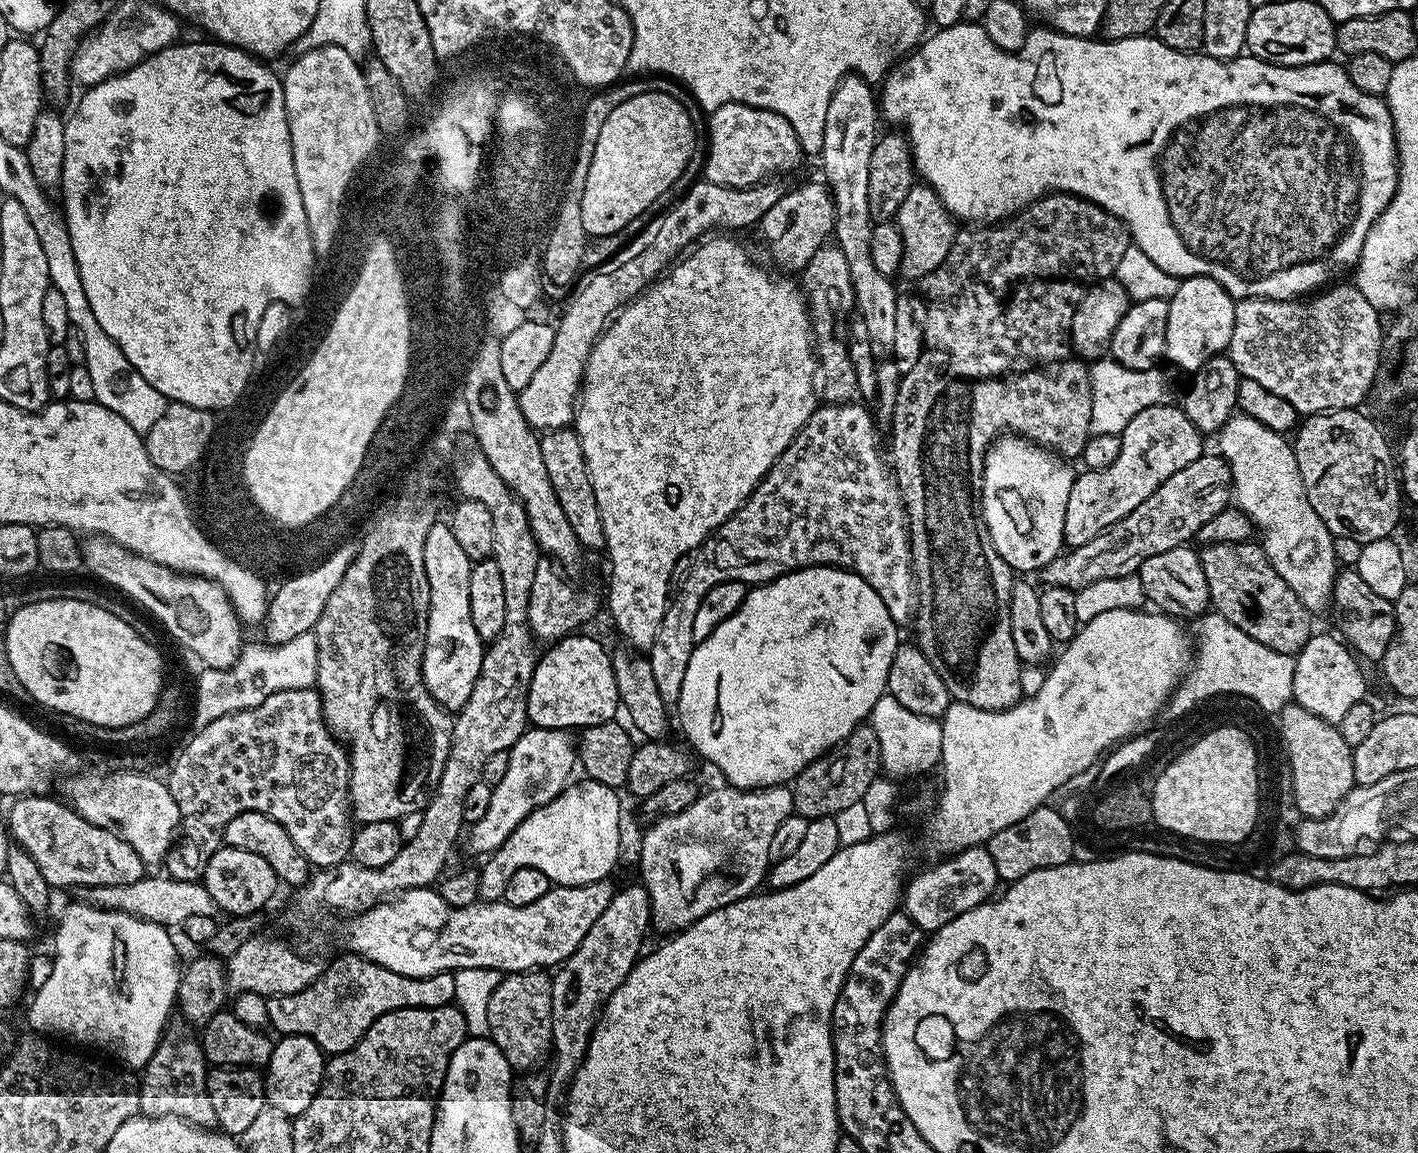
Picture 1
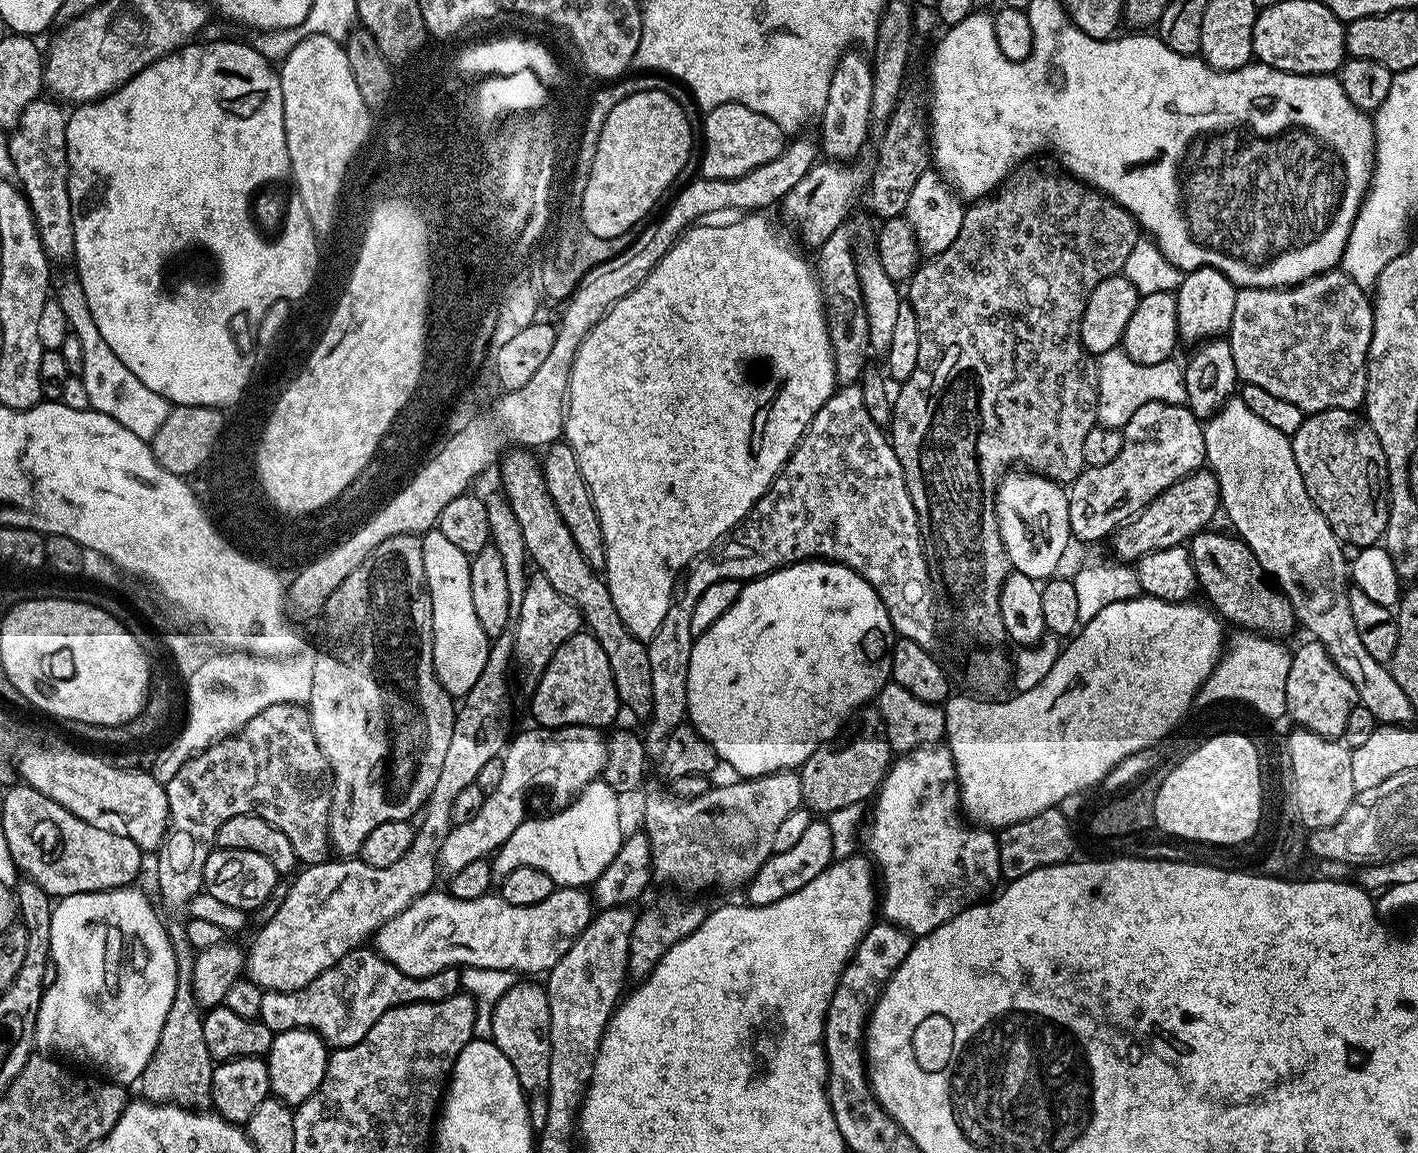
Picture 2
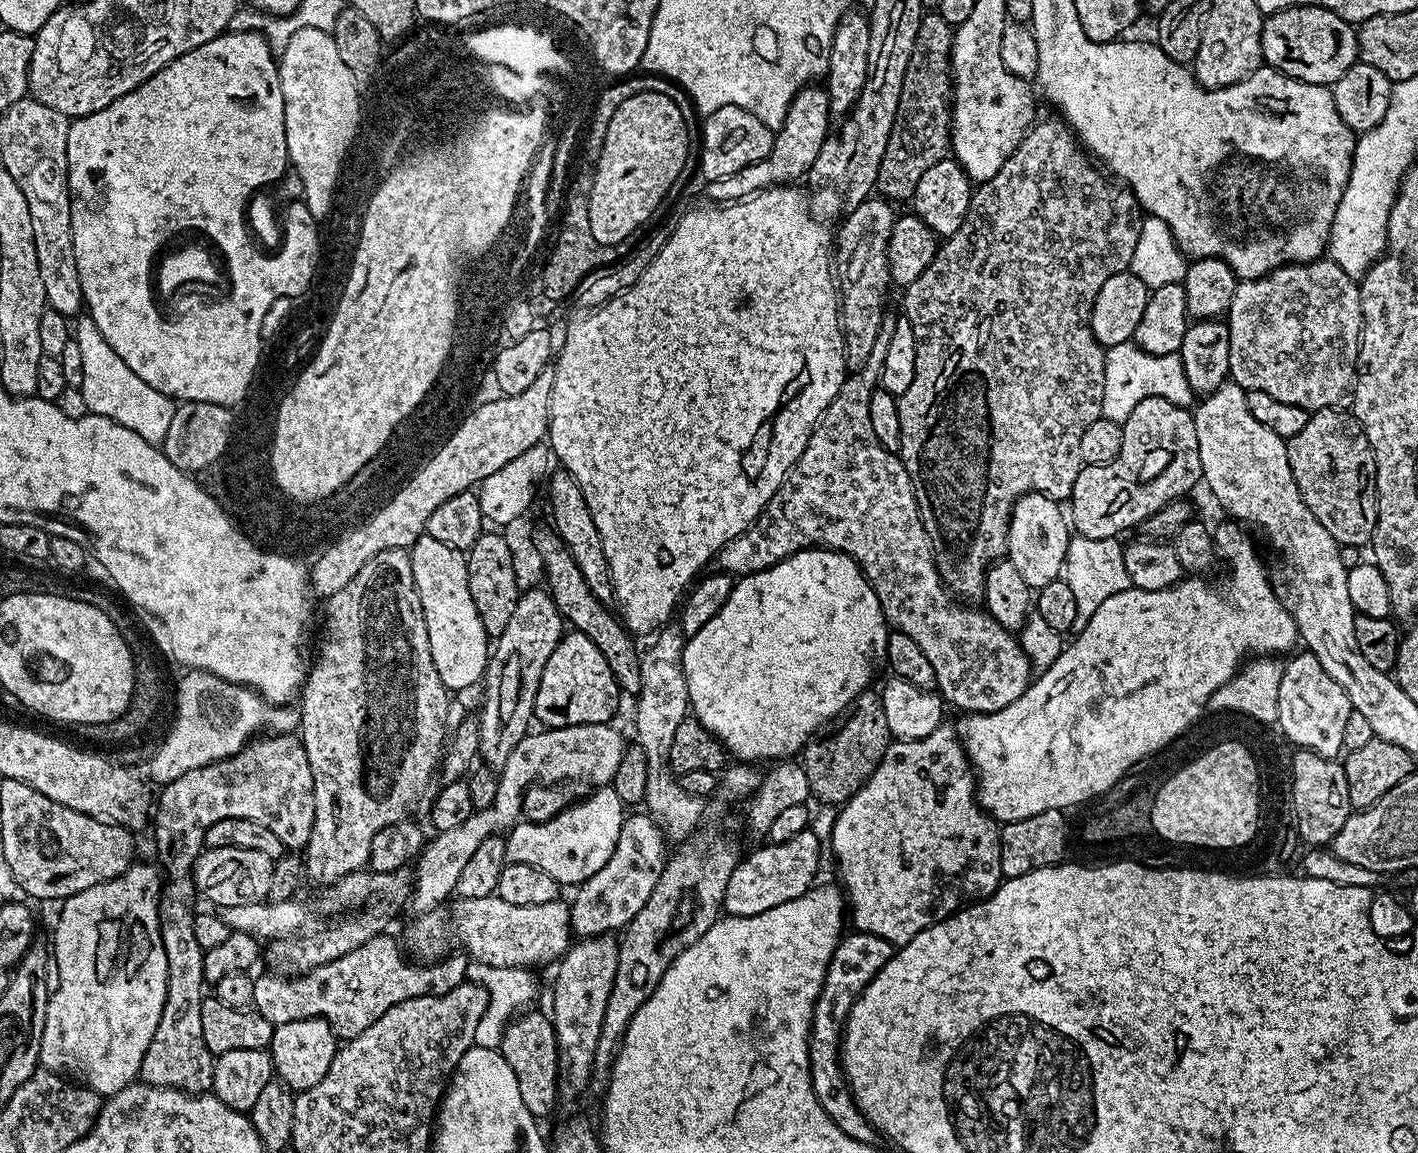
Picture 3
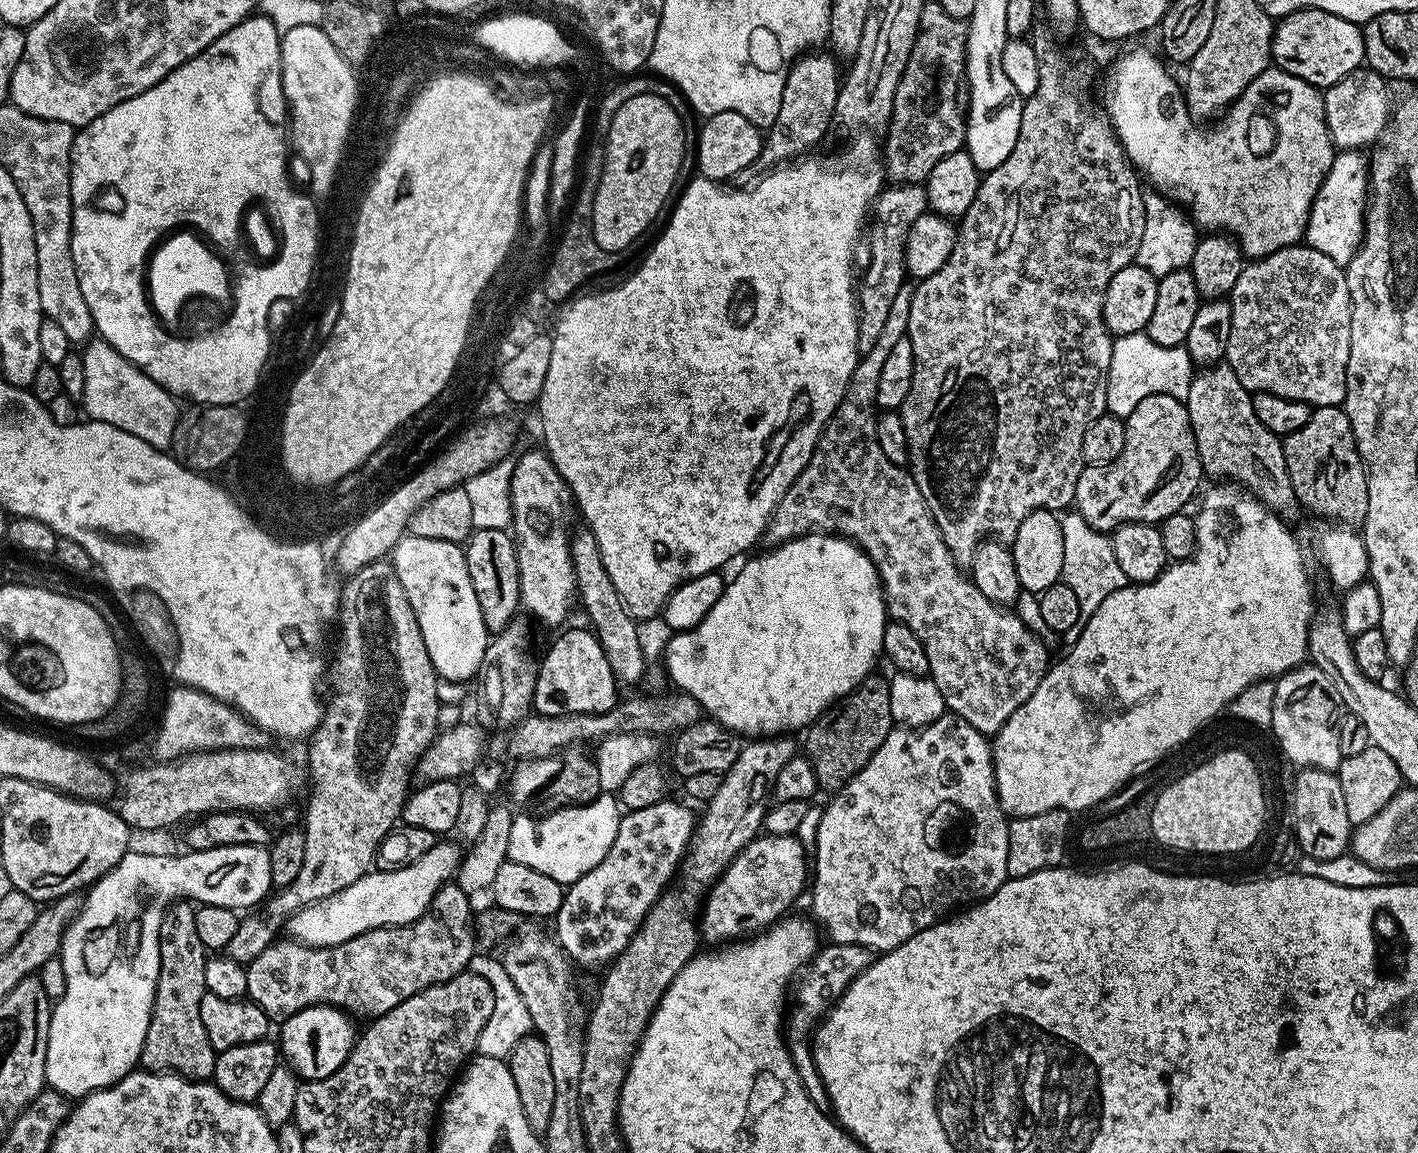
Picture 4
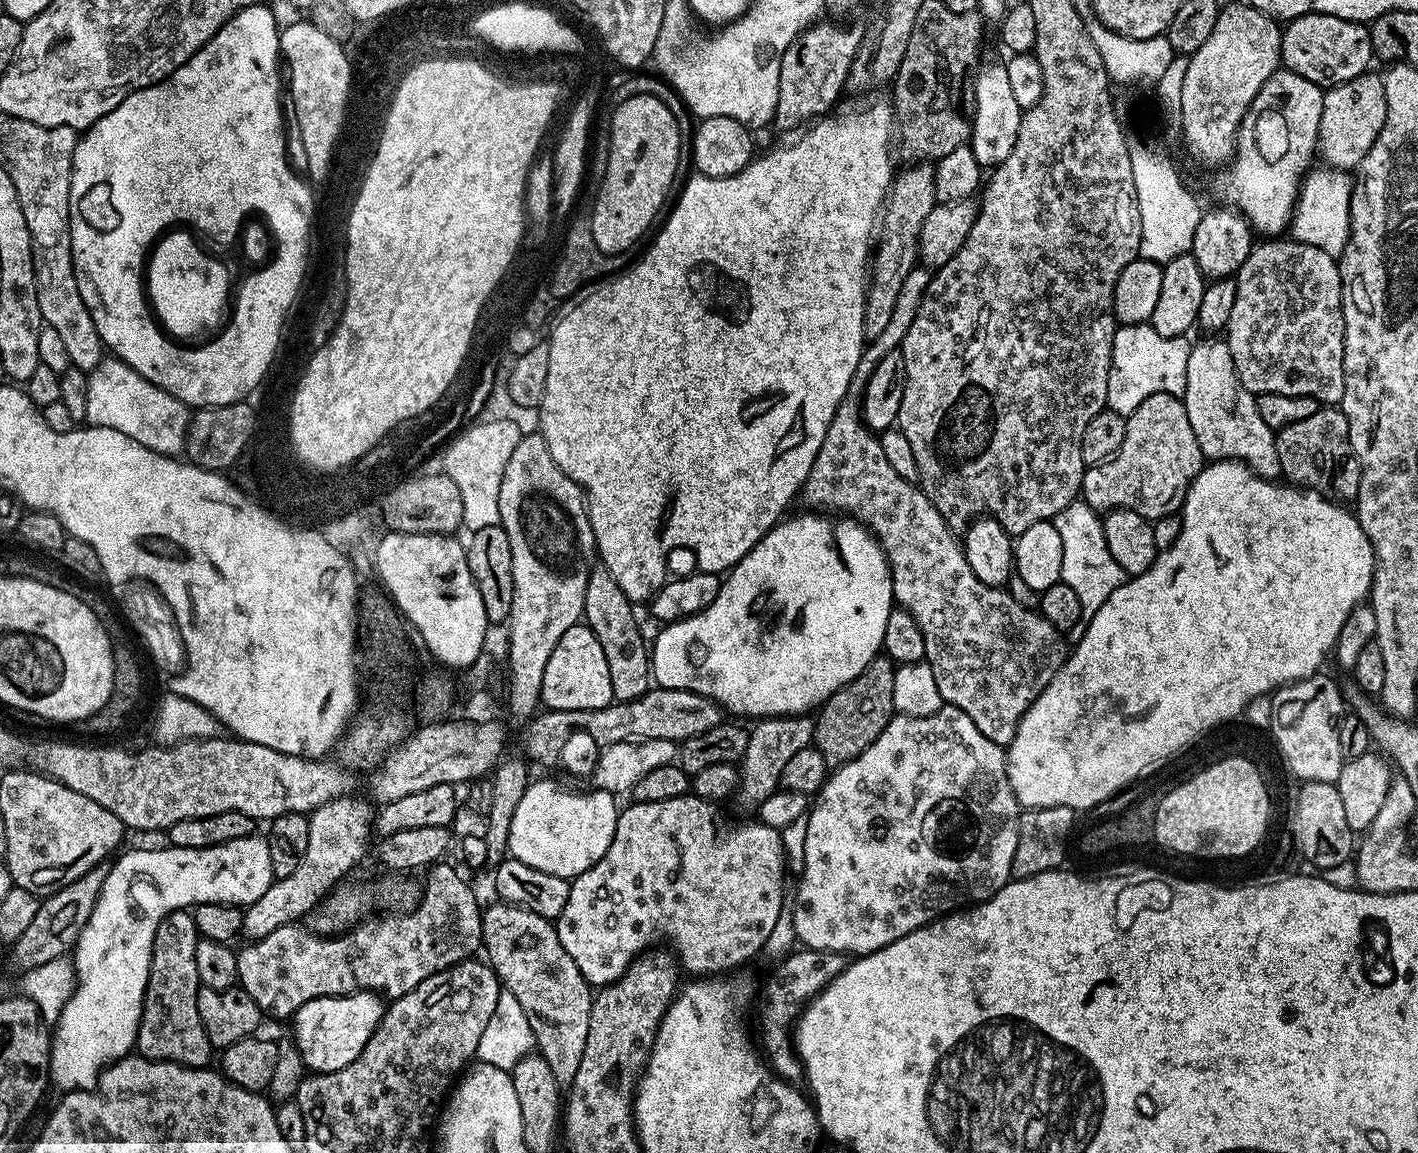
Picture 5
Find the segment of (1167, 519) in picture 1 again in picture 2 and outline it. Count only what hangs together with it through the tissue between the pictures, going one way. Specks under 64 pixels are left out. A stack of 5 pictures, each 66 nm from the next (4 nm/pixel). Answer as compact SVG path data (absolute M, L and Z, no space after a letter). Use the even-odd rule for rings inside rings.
M1210 470L1191 472L1189 476L1172 483L1166 491L1145 504L1138 515L1111 533L1115 559L1120 562L1135 562L1154 550L1183 545L1211 525L1208 523L1220 507L1220 487L1216 475Z

